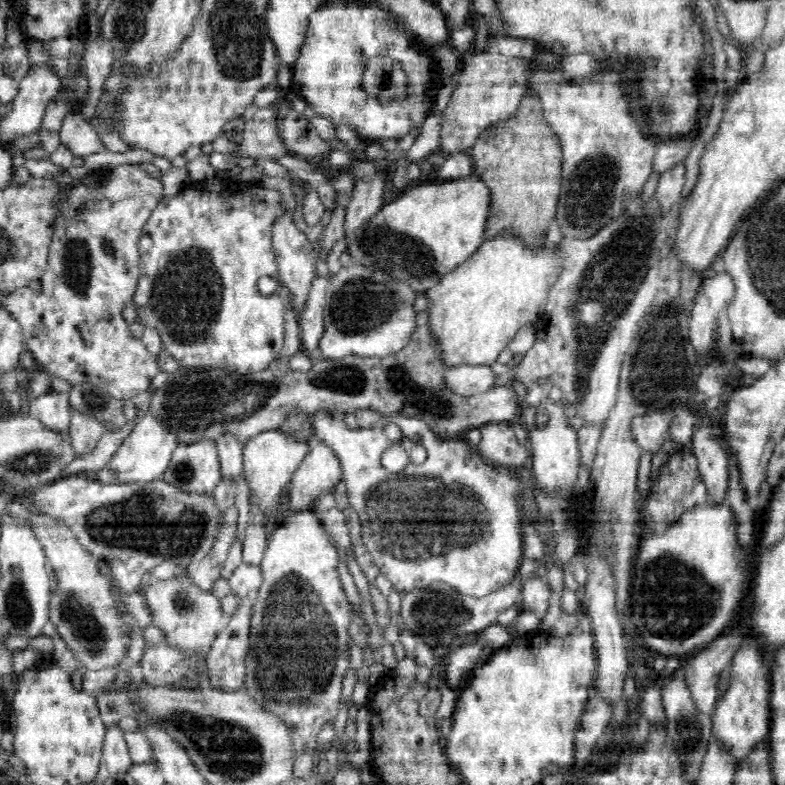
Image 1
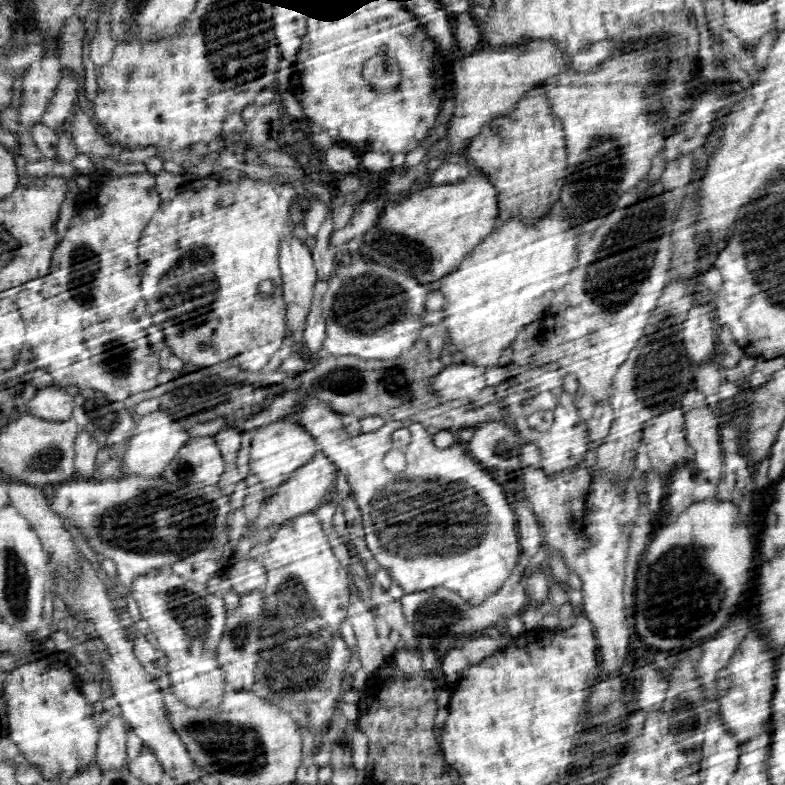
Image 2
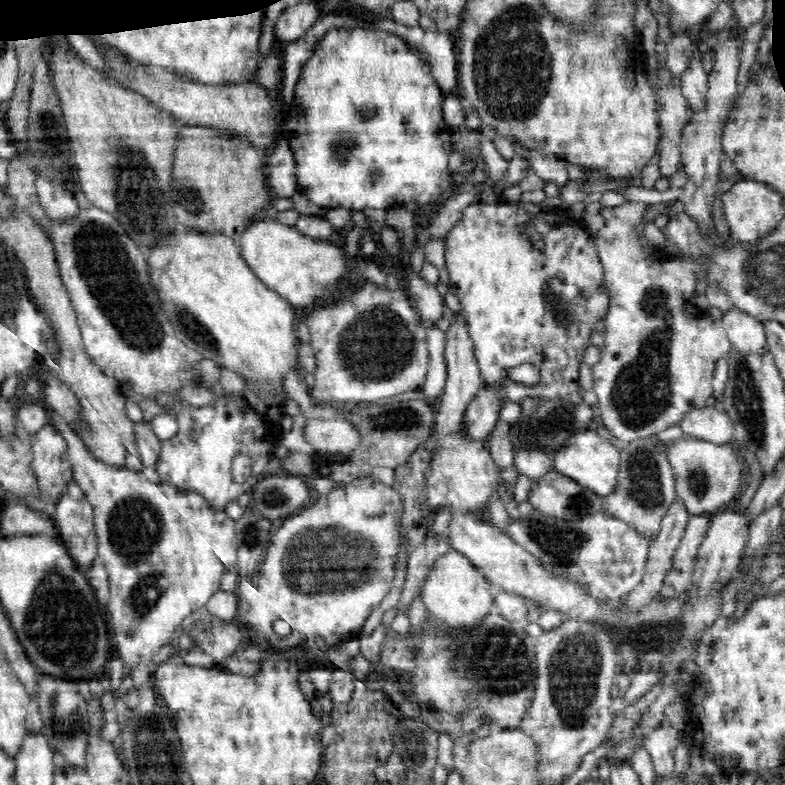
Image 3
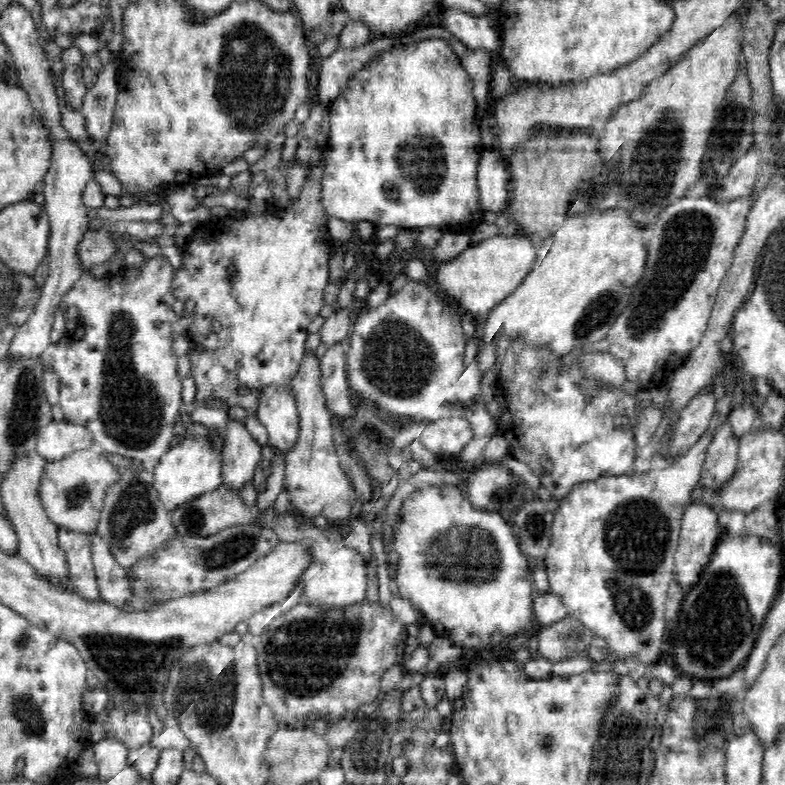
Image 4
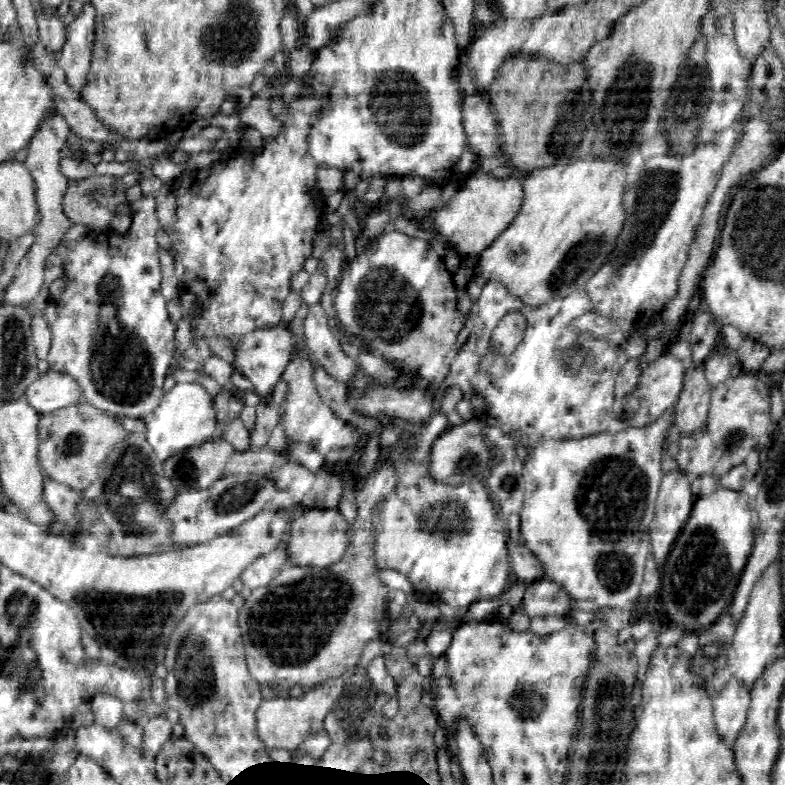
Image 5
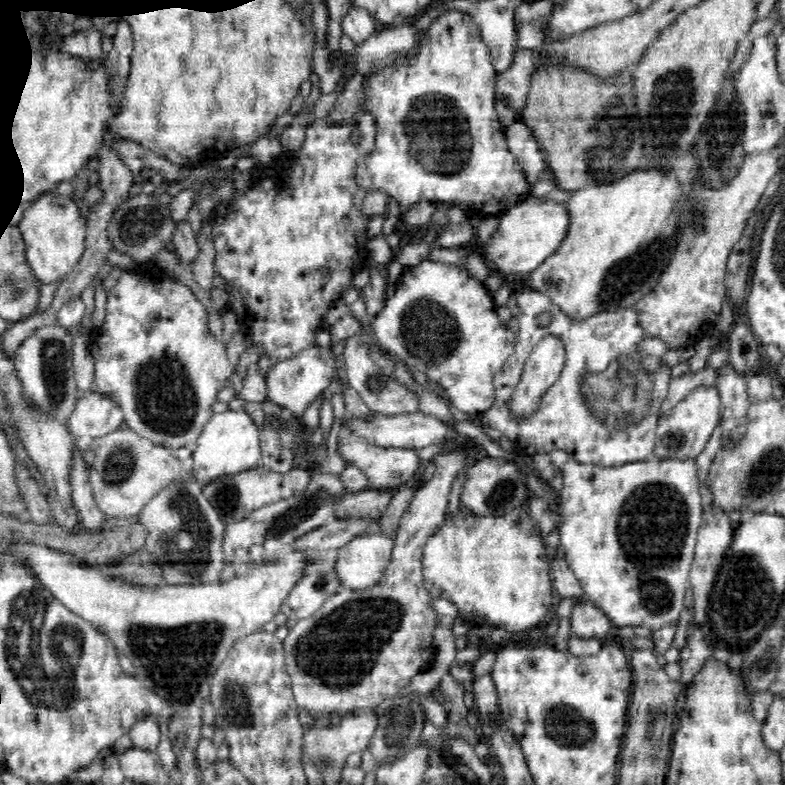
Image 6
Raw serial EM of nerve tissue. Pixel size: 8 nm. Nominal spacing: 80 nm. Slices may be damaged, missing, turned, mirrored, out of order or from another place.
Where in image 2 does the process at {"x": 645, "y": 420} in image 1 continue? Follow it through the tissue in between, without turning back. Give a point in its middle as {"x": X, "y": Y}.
{"x": 668, "y": 447}

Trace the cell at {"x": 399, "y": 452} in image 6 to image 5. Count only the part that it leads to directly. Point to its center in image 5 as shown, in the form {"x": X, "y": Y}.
{"x": 308, "y": 420}

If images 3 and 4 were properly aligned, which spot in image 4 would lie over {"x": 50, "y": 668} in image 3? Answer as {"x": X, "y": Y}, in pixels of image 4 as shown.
{"x": 724, "y": 672}

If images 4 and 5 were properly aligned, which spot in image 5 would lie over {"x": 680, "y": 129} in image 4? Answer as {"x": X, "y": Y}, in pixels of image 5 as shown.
{"x": 643, "y": 85}

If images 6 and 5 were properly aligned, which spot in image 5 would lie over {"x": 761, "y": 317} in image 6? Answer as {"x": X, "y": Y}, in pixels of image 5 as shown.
{"x": 721, "y": 294}

